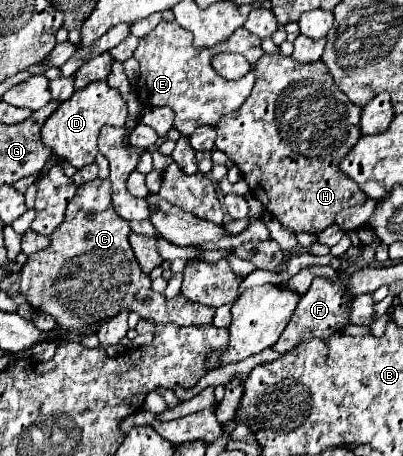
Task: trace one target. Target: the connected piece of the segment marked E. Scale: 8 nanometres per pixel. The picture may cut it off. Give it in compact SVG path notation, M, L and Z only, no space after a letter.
M161 21L149 35L139 41L139 47L135 49L135 59L141 65L137 81L139 99L145 105L171 107L175 111L173 127L179 129L181 135L191 135L201 125L217 125L223 115L237 111L245 103L255 83L253 73L247 73L239 81L223 79L213 69L213 57L219 53L239 53L251 65L255 65L255 61L265 51L261 49L261 39L251 35L245 27L237 29L225 43L219 43L219 47L195 49L191 43L191 31L179 27L177 23Z

